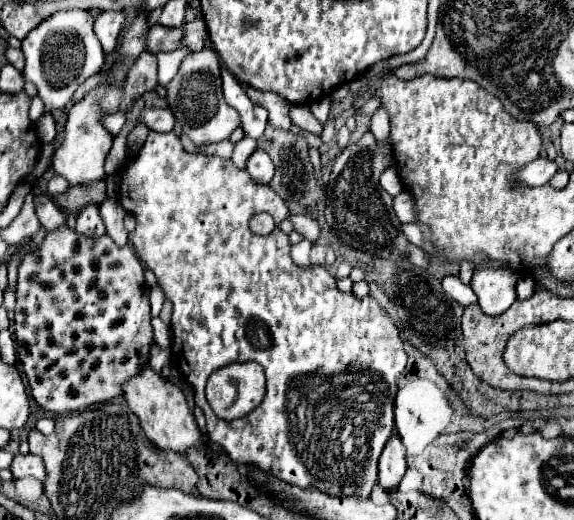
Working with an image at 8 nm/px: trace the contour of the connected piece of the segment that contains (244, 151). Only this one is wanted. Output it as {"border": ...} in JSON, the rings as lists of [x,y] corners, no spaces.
{"border":[[[243,136],[237,144],[235,144],[235,150],[231,154],[231,162],[239,168],[245,168],[245,162],[247,158],[253,154],[253,150],[257,148],[257,140],[251,140],[247,136]]]}

